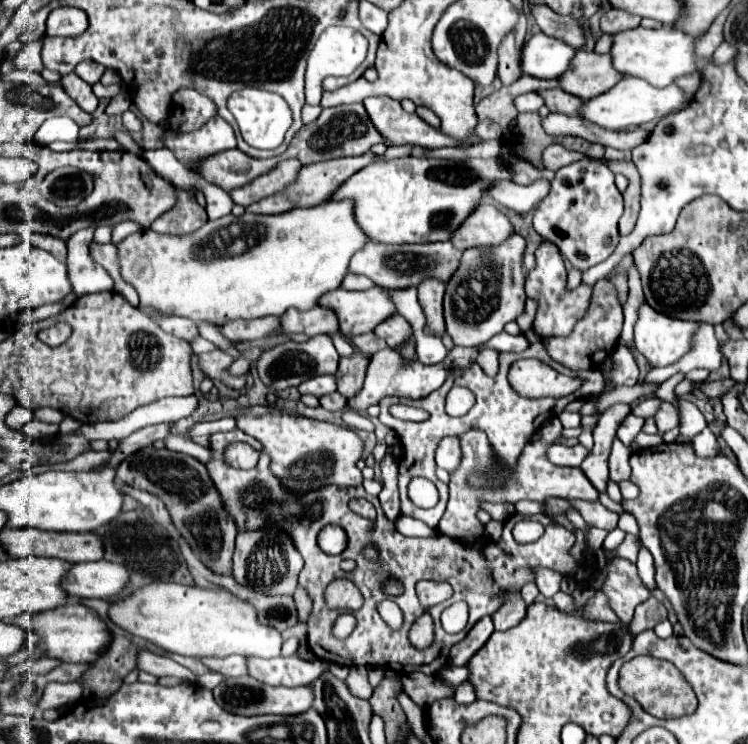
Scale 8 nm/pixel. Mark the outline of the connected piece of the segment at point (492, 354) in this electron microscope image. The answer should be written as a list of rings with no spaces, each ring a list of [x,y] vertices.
[[[482,349],[476,361],[484,369],[486,375],[494,377],[498,373],[498,351],[494,351],[494,349]]]

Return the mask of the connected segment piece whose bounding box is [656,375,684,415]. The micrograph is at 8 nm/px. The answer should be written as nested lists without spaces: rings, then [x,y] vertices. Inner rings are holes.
[[[674,375],[674,377],[670,377],[668,381],[664,381],[660,387],[658,387],[658,391],[656,391],[656,397],[658,399],[664,399],[664,401],[670,401],[672,405],[676,408],[676,411],[679,415],[679,403],[678,397],[674,395],[674,387],[682,381],[682,377],[684,375]]]

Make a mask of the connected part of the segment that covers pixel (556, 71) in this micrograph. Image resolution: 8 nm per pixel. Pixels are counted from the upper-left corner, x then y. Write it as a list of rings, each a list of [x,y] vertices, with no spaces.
[[[544,33],[532,35],[522,49],[522,71],[532,77],[558,79],[572,63],[576,49]]]

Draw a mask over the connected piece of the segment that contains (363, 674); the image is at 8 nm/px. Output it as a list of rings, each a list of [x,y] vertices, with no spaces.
[[[352,667],[346,683],[348,683],[352,695],[356,695],[360,699],[370,699],[372,697],[372,685],[368,681],[366,667]]]

